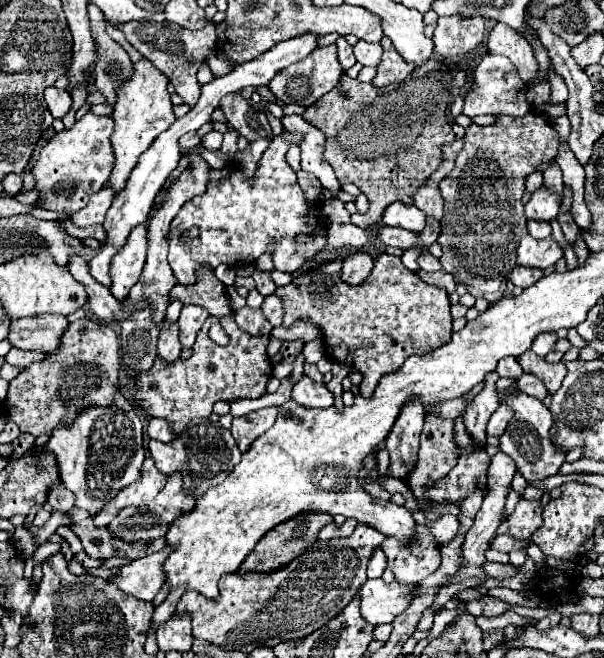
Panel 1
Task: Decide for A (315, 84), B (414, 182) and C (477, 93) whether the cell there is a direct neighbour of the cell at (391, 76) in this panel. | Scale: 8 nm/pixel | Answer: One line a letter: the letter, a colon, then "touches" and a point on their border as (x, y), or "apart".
A: apart
B: touches (393, 83)
C: apart

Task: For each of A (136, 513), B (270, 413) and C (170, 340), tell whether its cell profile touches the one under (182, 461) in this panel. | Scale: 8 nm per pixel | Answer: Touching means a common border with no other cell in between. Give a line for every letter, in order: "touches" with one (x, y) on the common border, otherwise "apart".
A: touches (182, 484)
B: touches (232, 436)
C: apart

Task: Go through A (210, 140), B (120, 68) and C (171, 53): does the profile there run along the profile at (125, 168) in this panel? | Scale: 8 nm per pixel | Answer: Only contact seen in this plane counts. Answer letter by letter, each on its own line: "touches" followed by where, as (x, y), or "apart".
A: apart
B: touches (122, 81)
C: touches (157, 68)

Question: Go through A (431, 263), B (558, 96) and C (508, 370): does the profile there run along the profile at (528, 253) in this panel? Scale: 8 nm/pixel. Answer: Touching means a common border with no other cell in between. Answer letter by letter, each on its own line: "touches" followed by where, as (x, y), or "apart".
A: apart
B: apart
C: apart

